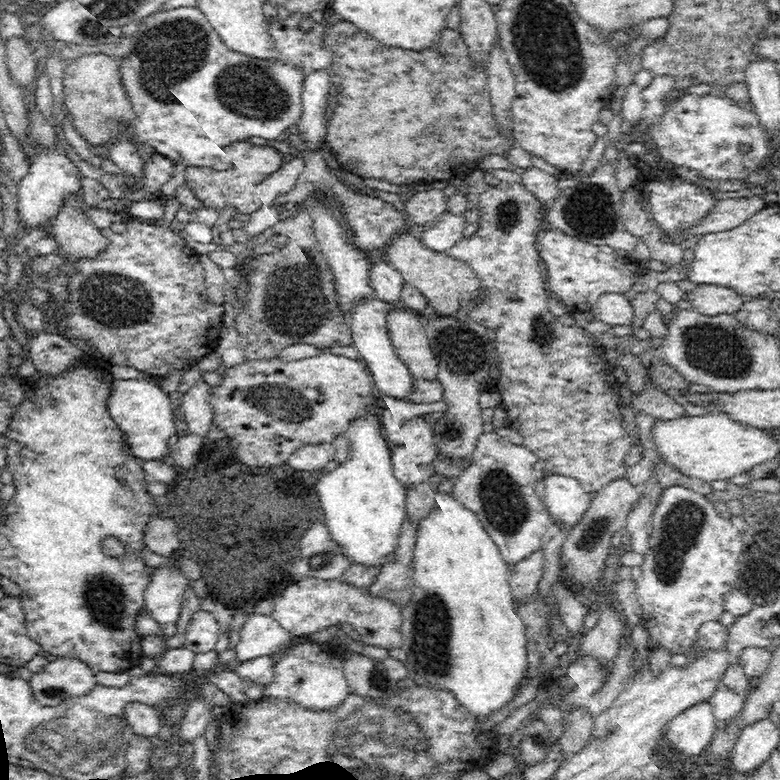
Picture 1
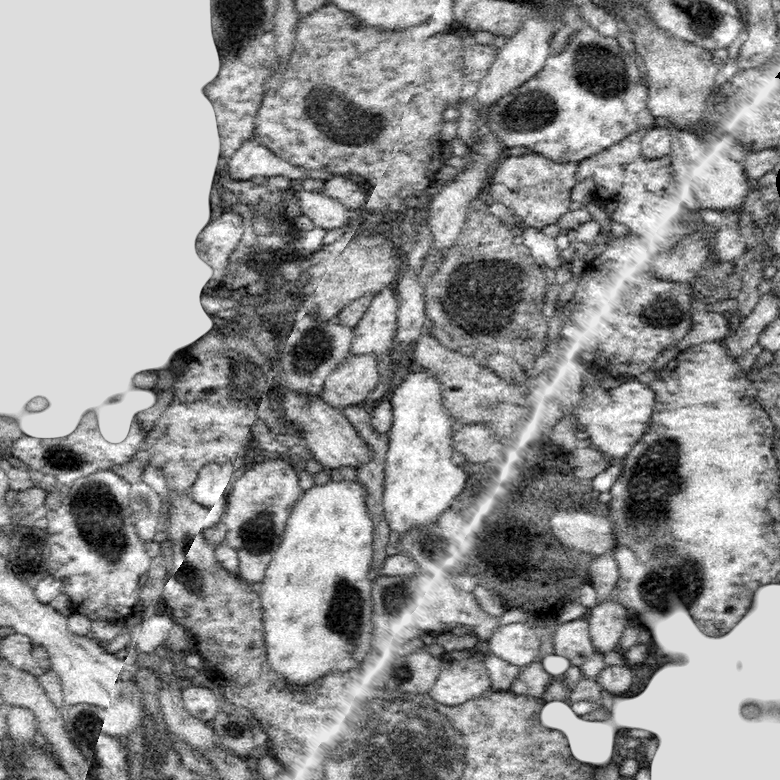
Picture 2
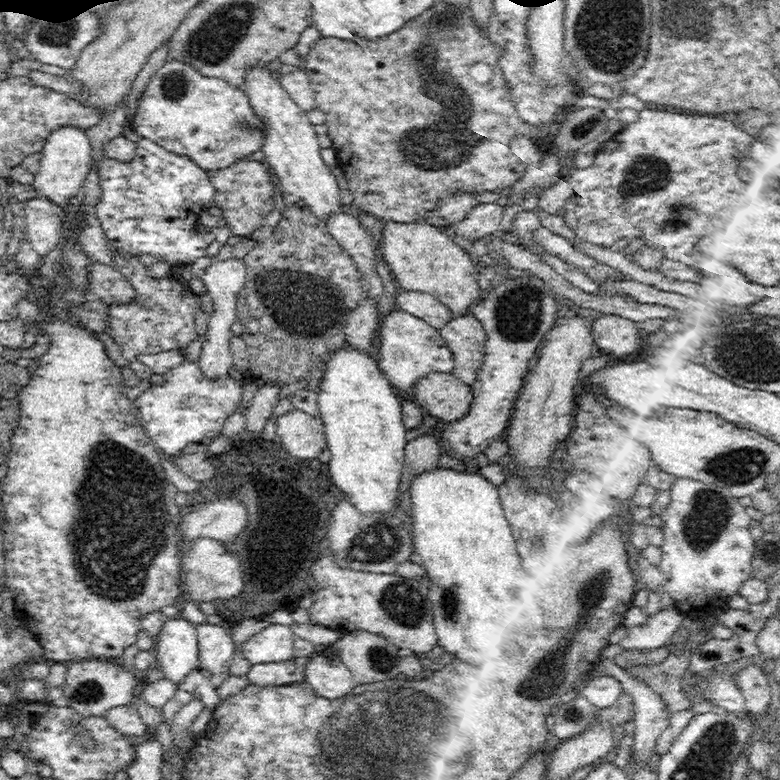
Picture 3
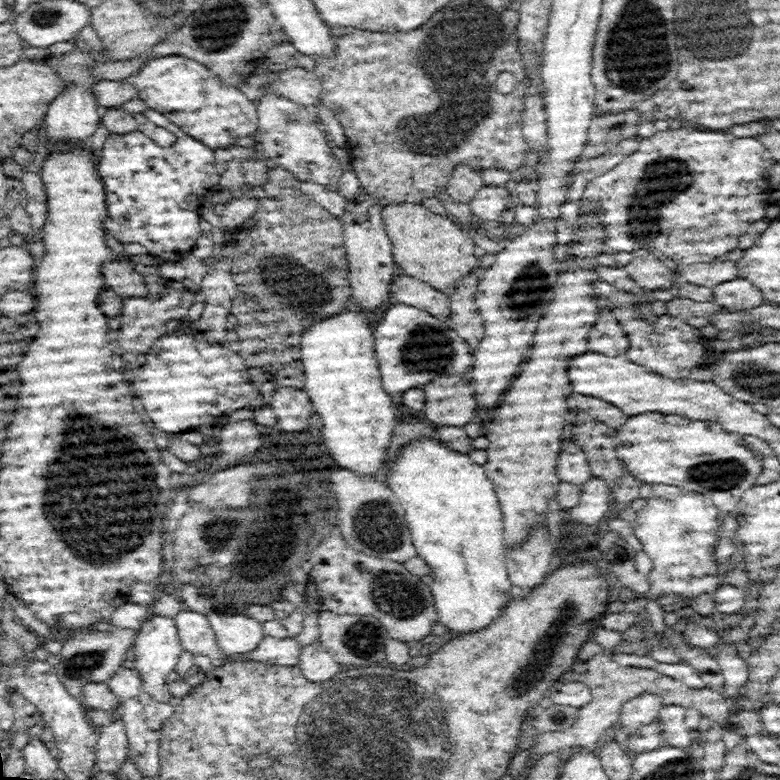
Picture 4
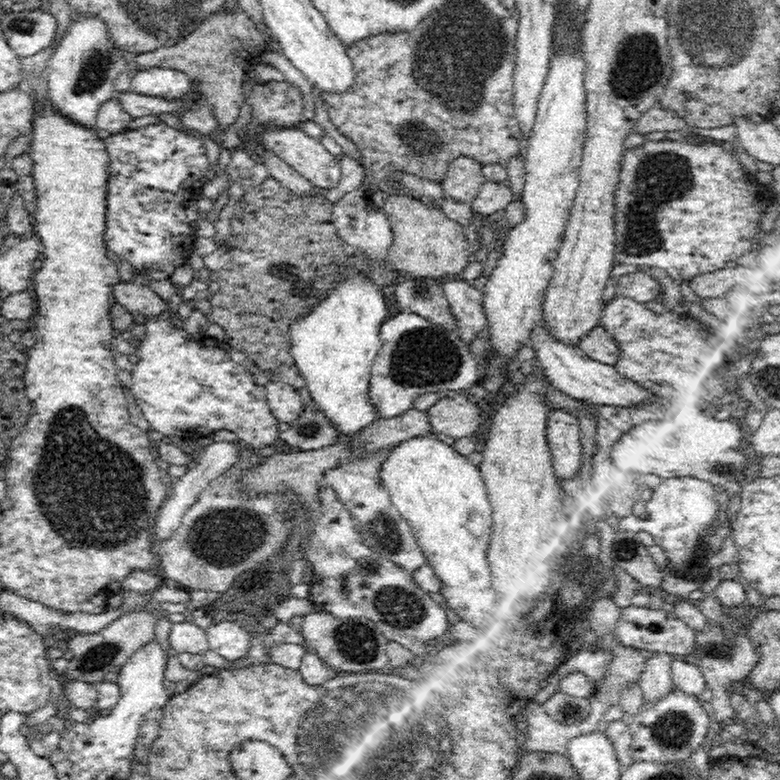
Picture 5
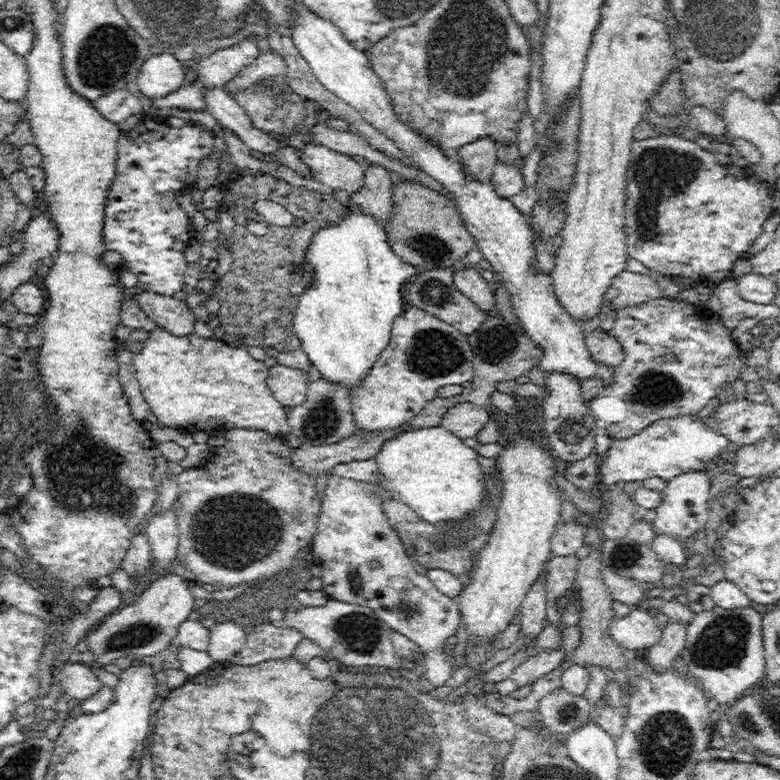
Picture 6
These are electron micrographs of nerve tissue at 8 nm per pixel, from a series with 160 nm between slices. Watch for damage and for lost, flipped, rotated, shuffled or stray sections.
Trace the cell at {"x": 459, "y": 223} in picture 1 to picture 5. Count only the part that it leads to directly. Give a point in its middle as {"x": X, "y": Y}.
{"x": 493, "y": 197}

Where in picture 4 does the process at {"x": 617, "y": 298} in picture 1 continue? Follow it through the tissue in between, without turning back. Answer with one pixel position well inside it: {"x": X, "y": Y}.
{"x": 608, "y": 338}

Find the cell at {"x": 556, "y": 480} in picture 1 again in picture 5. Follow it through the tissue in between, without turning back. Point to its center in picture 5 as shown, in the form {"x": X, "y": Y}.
{"x": 563, "y": 429}

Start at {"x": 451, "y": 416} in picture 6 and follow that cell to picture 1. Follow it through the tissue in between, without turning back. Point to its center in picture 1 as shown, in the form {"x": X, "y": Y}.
{"x": 406, "y": 328}

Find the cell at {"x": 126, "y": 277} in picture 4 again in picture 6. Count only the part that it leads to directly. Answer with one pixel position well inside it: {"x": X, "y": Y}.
{"x": 175, "y": 315}

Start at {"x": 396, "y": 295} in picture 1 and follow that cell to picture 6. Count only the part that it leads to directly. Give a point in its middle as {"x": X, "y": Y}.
{"x": 424, "y": 354}

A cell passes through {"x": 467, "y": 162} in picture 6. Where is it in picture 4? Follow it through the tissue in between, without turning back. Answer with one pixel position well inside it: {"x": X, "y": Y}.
{"x": 465, "y": 181}

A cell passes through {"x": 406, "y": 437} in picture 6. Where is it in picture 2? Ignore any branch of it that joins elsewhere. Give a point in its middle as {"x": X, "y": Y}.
{"x": 315, "y": 598}

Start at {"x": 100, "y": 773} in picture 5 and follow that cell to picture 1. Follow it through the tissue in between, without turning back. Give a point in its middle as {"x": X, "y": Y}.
{"x": 164, "y": 599}

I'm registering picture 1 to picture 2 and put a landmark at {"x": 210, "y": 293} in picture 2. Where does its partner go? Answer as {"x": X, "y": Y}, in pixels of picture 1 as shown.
{"x": 572, "y": 301}

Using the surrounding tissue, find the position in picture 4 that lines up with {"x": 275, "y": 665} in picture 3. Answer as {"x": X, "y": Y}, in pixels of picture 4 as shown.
{"x": 260, "y": 650}

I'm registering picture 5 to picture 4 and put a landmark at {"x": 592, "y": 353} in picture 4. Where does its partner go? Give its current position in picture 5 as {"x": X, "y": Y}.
{"x": 587, "y": 359}

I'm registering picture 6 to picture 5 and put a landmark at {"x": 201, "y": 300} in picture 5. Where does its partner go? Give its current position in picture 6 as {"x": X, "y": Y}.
{"x": 206, "y": 294}

